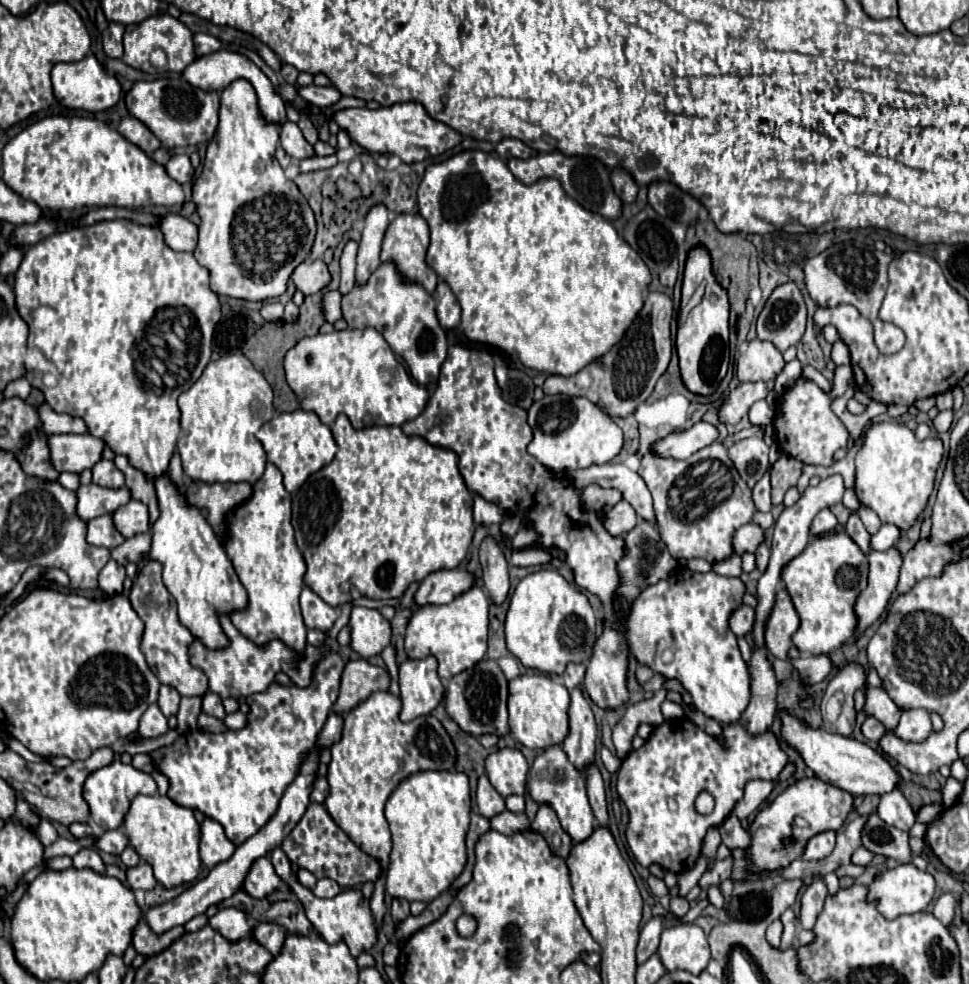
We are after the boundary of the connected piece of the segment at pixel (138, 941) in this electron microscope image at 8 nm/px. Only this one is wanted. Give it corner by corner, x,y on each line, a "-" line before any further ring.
142,918
140,924
138,924
138,928
134,930
134,948
142,956
154,956
160,950
168,948
178,936
182,936
182,932
184,932
184,928
182,926
176,926
176,928
168,930
168,932
164,932
160,936
160,934
152,932
150,926
146,924
146,920

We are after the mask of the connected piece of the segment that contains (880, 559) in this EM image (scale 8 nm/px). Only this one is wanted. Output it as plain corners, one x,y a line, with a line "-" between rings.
890,548
884,552
870,550
870,576
866,590
856,600
856,616
858,616
858,630
856,638
878,620
878,616
886,610
886,604
896,590
898,572
902,566
902,556
898,548

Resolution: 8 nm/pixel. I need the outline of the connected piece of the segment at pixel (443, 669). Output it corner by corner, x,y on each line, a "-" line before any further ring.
474,586
450,604
426,604
412,614
406,628
406,654
408,658
436,656
438,676
452,678
458,672
472,668
486,654
488,638
488,598
482,588

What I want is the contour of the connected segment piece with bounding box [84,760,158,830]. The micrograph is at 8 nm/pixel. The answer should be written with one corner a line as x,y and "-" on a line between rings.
114,760
110,766
100,768
98,772
92,772
84,784
84,800
90,806
92,820
102,830
116,830
122,826
124,816
126,816
134,796
138,796
138,794
154,796
156,792
158,792
158,788
156,788
156,782
150,774
144,774
144,772
132,768
132,764
122,764
120,760

